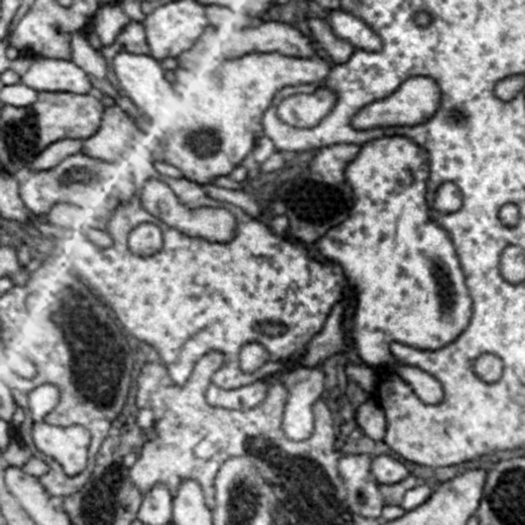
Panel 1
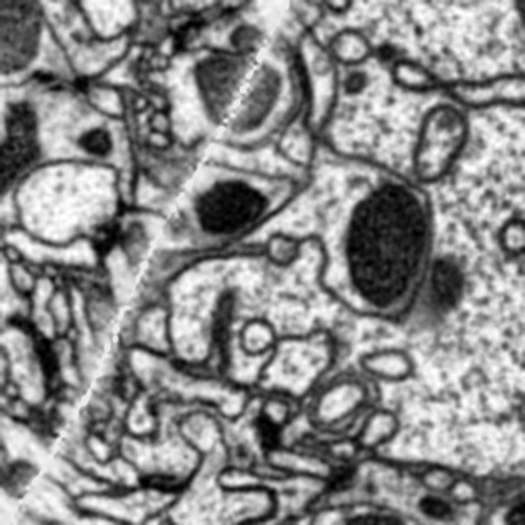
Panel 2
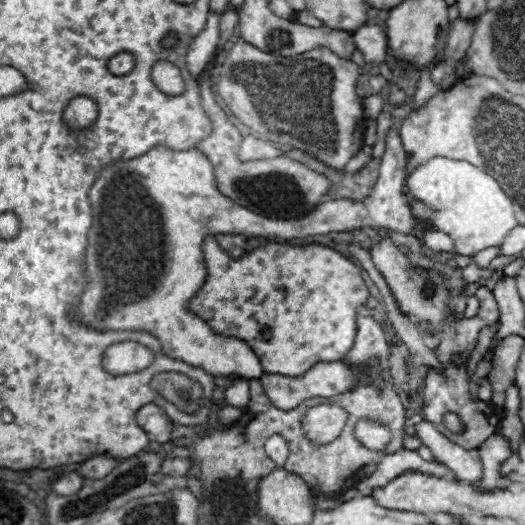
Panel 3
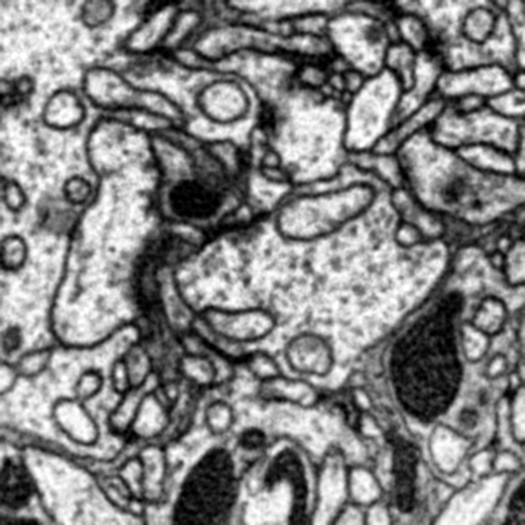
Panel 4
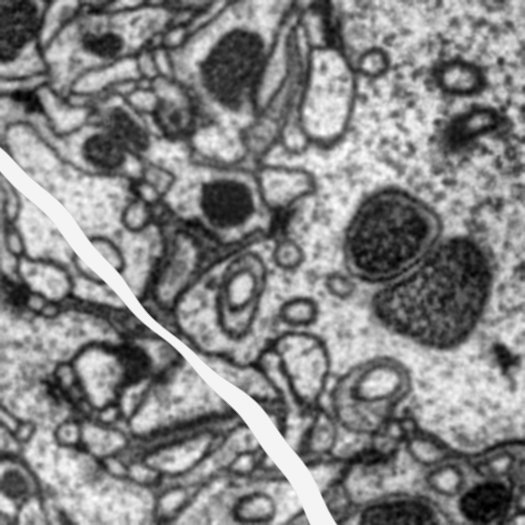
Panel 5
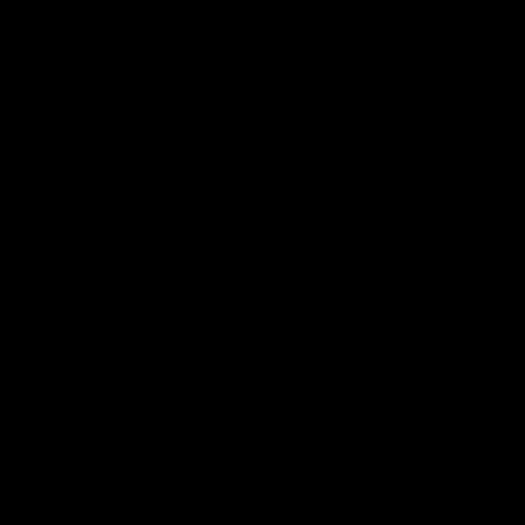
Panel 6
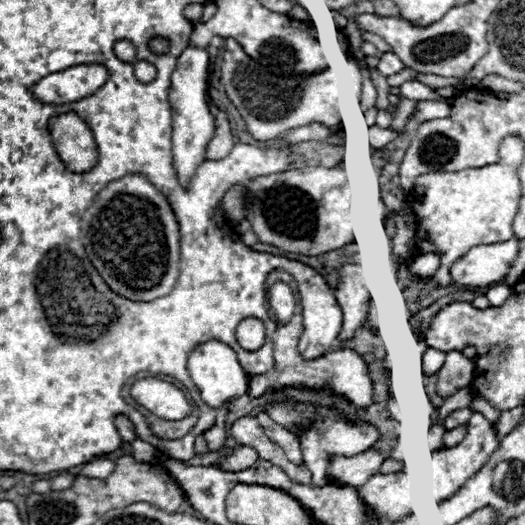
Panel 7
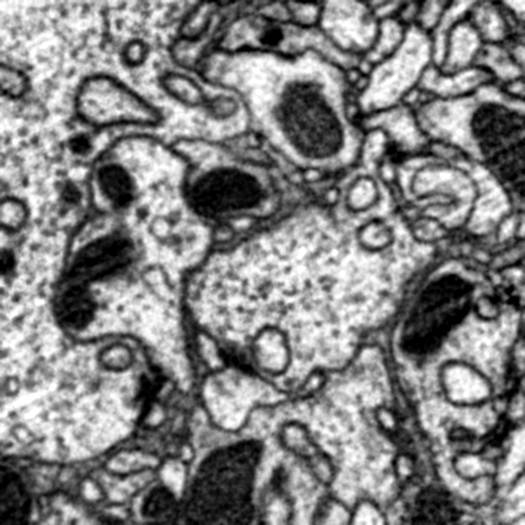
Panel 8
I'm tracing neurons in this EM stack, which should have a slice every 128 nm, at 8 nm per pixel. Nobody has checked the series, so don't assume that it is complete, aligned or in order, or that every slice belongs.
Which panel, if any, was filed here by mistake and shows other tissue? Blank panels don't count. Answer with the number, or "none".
none

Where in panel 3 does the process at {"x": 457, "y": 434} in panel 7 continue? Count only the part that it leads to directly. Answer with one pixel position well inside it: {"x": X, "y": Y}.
{"x": 486, "y": 337}

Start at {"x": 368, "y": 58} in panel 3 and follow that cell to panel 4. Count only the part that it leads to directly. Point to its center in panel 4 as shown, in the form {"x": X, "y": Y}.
{"x": 400, "y": 58}

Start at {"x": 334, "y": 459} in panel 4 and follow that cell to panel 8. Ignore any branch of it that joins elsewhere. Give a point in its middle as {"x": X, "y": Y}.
{"x": 335, "y": 519}

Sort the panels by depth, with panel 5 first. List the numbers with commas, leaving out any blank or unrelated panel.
5, 7, 2, 3, 8, 1, 4

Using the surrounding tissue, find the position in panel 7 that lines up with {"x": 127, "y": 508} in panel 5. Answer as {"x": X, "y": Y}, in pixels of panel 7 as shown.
{"x": 372, "y": 507}

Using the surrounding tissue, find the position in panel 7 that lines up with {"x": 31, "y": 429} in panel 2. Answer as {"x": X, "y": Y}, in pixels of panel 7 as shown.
{"x": 504, "y": 433}

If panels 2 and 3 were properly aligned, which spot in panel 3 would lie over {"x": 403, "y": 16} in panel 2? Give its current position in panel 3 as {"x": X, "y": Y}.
{"x": 118, "y": 10}

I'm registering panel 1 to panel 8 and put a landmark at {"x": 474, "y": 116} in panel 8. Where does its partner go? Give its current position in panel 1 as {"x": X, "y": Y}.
{"x": 53, "y": 111}

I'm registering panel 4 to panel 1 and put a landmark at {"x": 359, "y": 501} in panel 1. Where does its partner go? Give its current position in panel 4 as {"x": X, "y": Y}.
{"x": 162, "y": 496}

